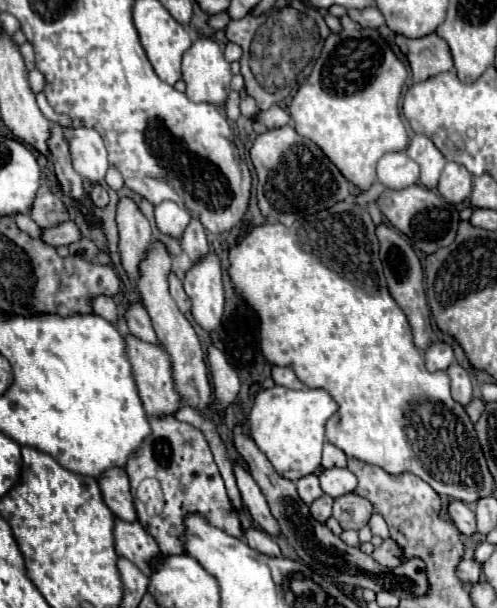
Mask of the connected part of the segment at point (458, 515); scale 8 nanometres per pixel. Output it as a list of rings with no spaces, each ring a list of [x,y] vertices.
[[[453,500],[453,502],[447,504],[445,512],[447,512],[447,516],[451,518],[451,522],[459,528],[461,534],[465,534],[465,536],[475,534],[475,530],[477,530],[475,514],[473,514],[473,510],[471,510],[467,504],[463,504],[463,502],[459,502],[459,500]]]

